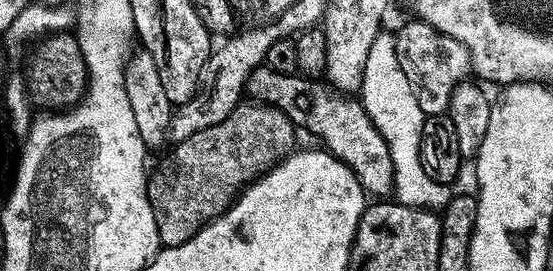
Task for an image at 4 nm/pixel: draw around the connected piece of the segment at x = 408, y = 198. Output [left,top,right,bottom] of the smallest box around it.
[359,31,451,210]

